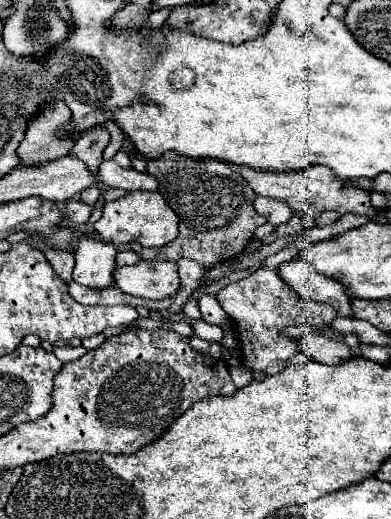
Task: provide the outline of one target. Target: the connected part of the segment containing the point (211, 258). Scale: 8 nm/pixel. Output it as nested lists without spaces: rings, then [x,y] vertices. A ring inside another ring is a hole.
[[[165,153],[159,159],[147,161],[147,173],[157,177],[157,191],[163,195],[169,207],[179,213],[181,219],[179,237],[173,243],[157,249],[147,249],[139,243],[129,245],[147,261],[177,261],[181,257],[187,257],[201,263],[203,267],[215,267],[243,253],[247,249],[247,243],[251,243],[255,229],[265,223],[263,217],[255,213],[253,201],[257,195],[253,193],[249,183],[223,161],[197,161],[179,157],[175,153]]]

